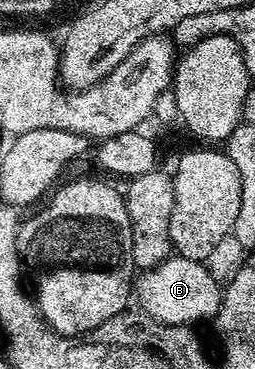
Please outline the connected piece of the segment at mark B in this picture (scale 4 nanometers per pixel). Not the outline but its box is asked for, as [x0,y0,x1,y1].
[137,253,223,327]

